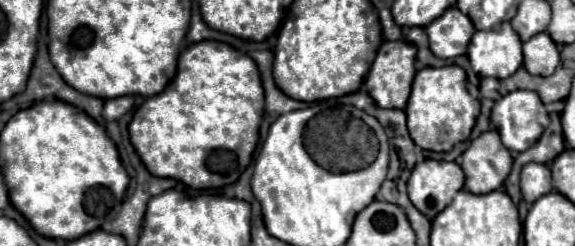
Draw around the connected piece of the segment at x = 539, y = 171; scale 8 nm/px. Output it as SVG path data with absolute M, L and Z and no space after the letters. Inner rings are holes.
M527 164L521 170L521 194L527 204L533 204L543 194L551 192L551 172L543 164Z

